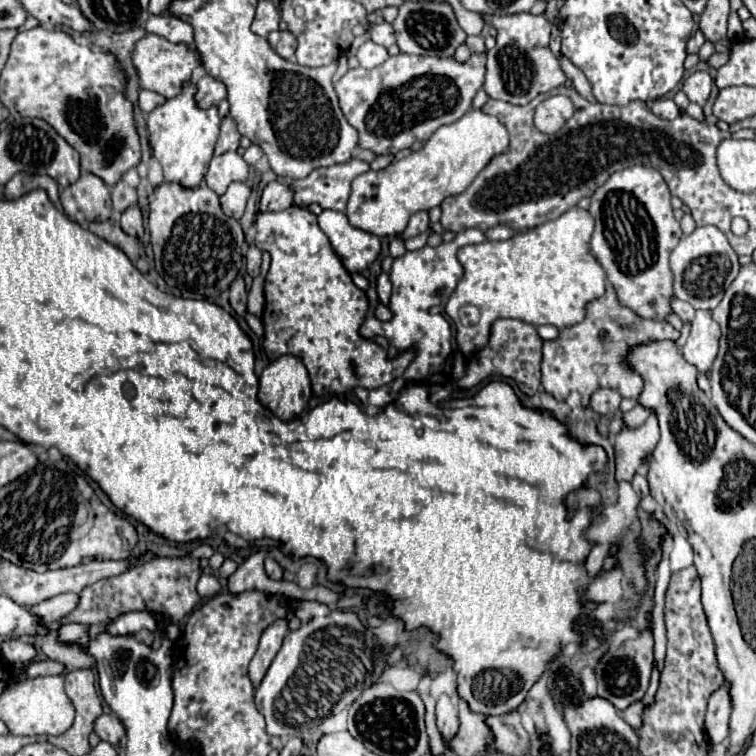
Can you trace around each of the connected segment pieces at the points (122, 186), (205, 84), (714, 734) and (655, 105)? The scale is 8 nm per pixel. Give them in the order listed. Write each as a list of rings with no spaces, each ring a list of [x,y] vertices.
[[[119,180],[111,188],[111,198],[113,198],[113,210],[115,212],[123,212],[125,208],[137,204],[137,192],[135,192],[135,188],[127,186],[123,180]]]
[[[203,76],[195,86],[197,86],[195,102],[197,102],[199,108],[217,106],[227,96],[225,84],[221,84],[219,80],[213,80],[211,76]]]
[[[723,682],[721,688],[717,688],[707,704],[707,716],[705,716],[705,732],[707,740],[713,744],[723,742],[723,738],[729,732],[729,716],[731,716],[731,696],[729,696],[729,682]]]
[[[659,98],[659,100],[651,102],[651,112],[665,120],[673,120],[679,116],[679,108],[675,106],[675,102],[671,98]]]

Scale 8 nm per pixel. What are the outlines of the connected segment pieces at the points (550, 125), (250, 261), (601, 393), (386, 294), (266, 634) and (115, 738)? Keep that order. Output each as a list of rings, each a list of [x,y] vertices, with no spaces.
[[[567,96],[547,98],[535,108],[535,124],[545,134],[557,132],[557,128],[561,128],[569,116],[573,116],[573,104]]]
[[[249,244],[245,258],[247,258],[247,274],[249,274],[251,278],[259,276],[259,268],[261,268],[261,250],[259,250],[255,244]]]
[[[601,388],[591,396],[591,410],[607,418],[613,418],[617,414],[619,404],[621,404],[619,392],[613,392],[609,388]]]
[[[381,274],[377,278],[377,294],[379,294],[379,300],[381,304],[389,304],[389,298],[391,298],[391,280],[387,274]]]
[[[281,618],[263,630],[261,640],[259,640],[259,648],[257,648],[257,652],[249,664],[249,678],[251,678],[253,686],[257,686],[263,680],[269,664],[273,662],[273,656],[279,652],[281,642],[289,630],[287,624],[289,624],[287,618]]]
[[[103,714],[95,720],[95,732],[99,734],[101,740],[109,742],[109,744],[119,744],[125,736],[125,726],[121,724],[121,720],[115,714]]]

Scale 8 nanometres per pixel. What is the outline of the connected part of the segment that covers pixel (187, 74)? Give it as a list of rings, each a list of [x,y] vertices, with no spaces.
[[[147,34],[137,42],[133,50],[133,64],[137,68],[141,88],[153,90],[165,98],[175,98],[181,92],[183,84],[191,80],[191,72],[201,64],[201,56],[187,44],[173,44],[161,36]]]

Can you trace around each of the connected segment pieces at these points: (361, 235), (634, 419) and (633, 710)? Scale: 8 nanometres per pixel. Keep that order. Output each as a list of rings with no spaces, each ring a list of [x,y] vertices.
[[[323,210],[319,216],[321,230],[329,236],[333,250],[353,274],[363,272],[381,252],[381,240],[375,234],[353,228],[343,212]]]
[[[637,405],[631,411],[621,413],[621,417],[626,428],[637,428],[641,426],[641,424],[648,418],[648,415],[652,413],[651,410],[646,409],[641,405]]]
[[[639,700],[639,702],[633,702],[629,708],[625,708],[625,712],[621,712],[621,718],[623,718],[631,728],[639,728],[639,726],[641,726],[643,708],[645,708],[645,704],[643,704],[641,700]]]

